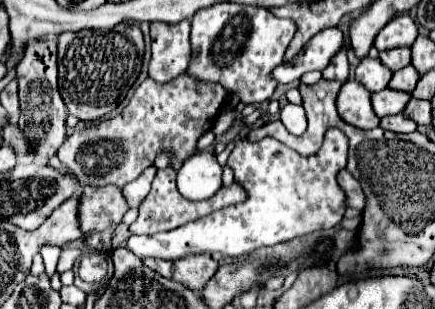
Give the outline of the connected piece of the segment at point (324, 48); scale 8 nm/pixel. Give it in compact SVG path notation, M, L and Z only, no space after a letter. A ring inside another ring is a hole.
M338 27L320 31L308 41L308 45L302 49L302 53L294 63L276 67L274 71L276 81L292 83L292 81L298 81L308 71L324 71L332 61L332 57L344 49L344 45L346 45L344 33Z

